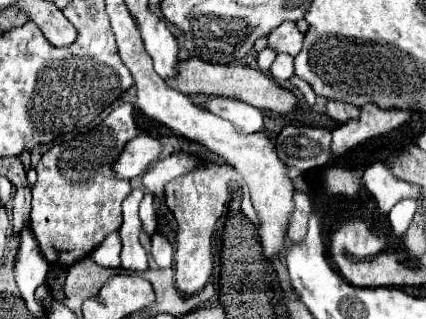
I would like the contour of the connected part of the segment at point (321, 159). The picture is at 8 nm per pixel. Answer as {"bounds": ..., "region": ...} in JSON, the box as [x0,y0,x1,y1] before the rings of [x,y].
{"bounds":[277,125,331,169],"region":[[[287,125],[277,137],[277,153],[291,169],[323,167],[331,159],[331,131],[327,127]]]}

